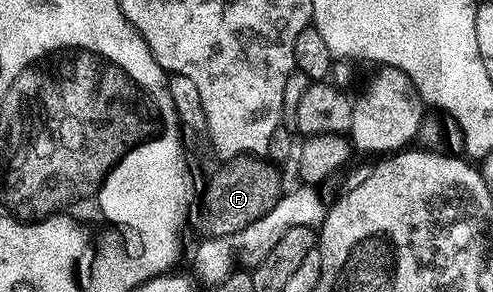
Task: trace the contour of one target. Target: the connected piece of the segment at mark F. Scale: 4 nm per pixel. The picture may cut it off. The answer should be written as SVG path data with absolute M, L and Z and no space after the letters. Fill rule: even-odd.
M259 156L232 158L222 163L223 167L212 176L203 190L203 199L198 199L199 215L195 218L195 226L203 238L220 238L241 232L241 228L249 228L253 220L265 216L273 204L285 193L285 186L270 161Z

